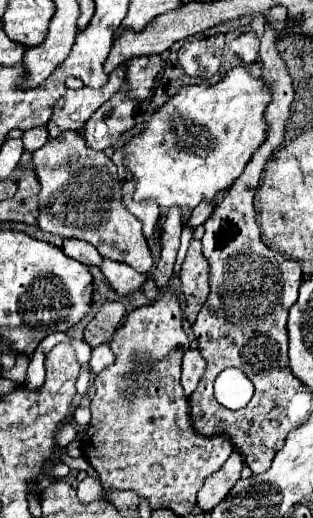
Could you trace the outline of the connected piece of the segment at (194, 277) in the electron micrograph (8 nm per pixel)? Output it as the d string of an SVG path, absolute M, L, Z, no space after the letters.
M191 239L179 279L185 315L197 315L209 295L209 263L201 253L201 241Z

